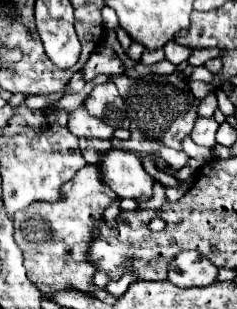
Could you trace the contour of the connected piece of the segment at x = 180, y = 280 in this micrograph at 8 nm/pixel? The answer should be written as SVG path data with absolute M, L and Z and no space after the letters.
M182 251L170 263L168 281L176 287L208 287L216 283L218 267L214 267L204 255L198 251Z

